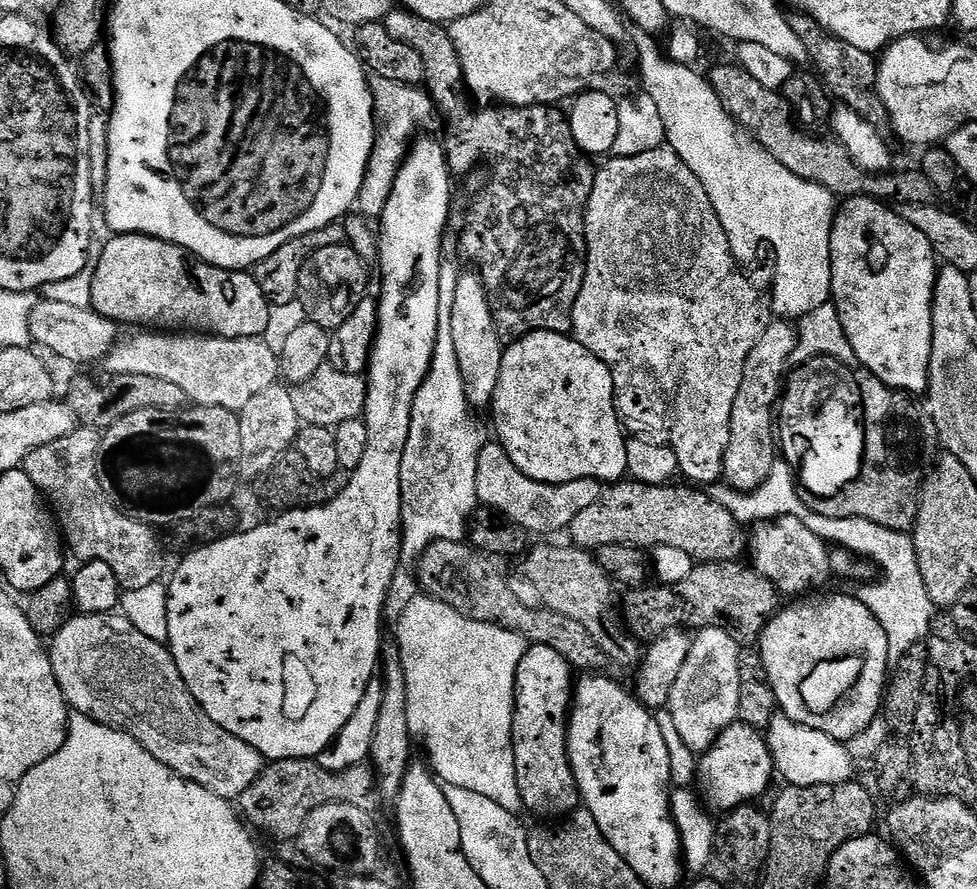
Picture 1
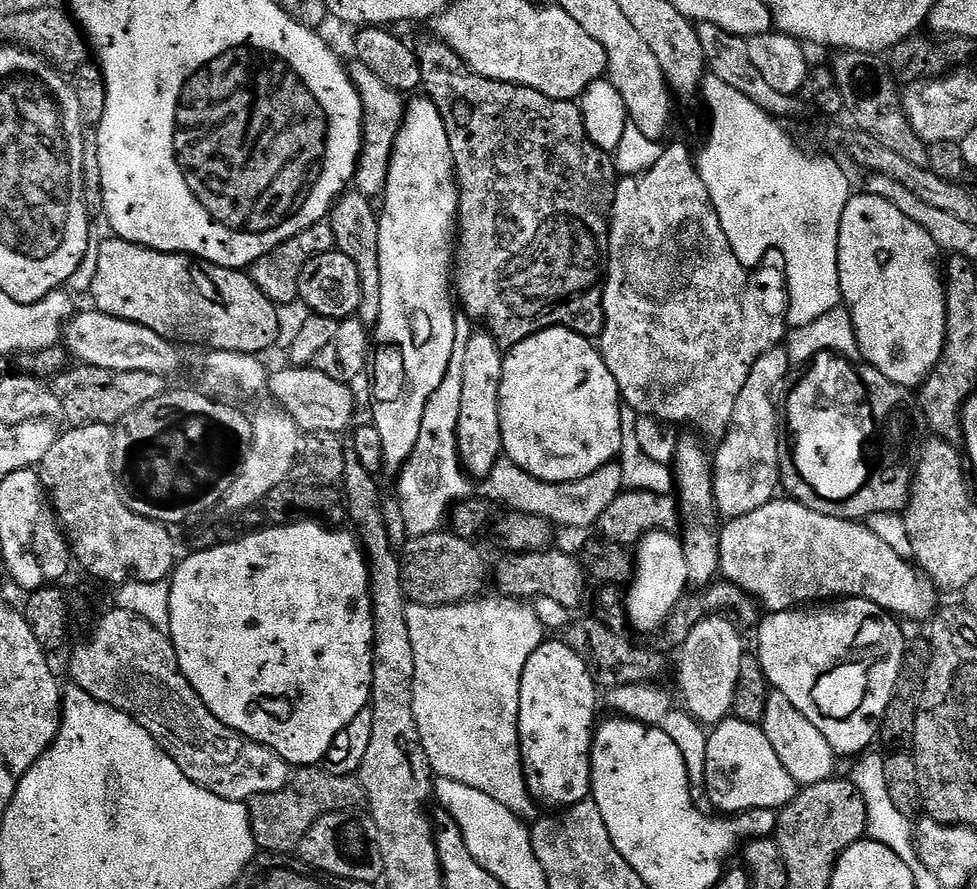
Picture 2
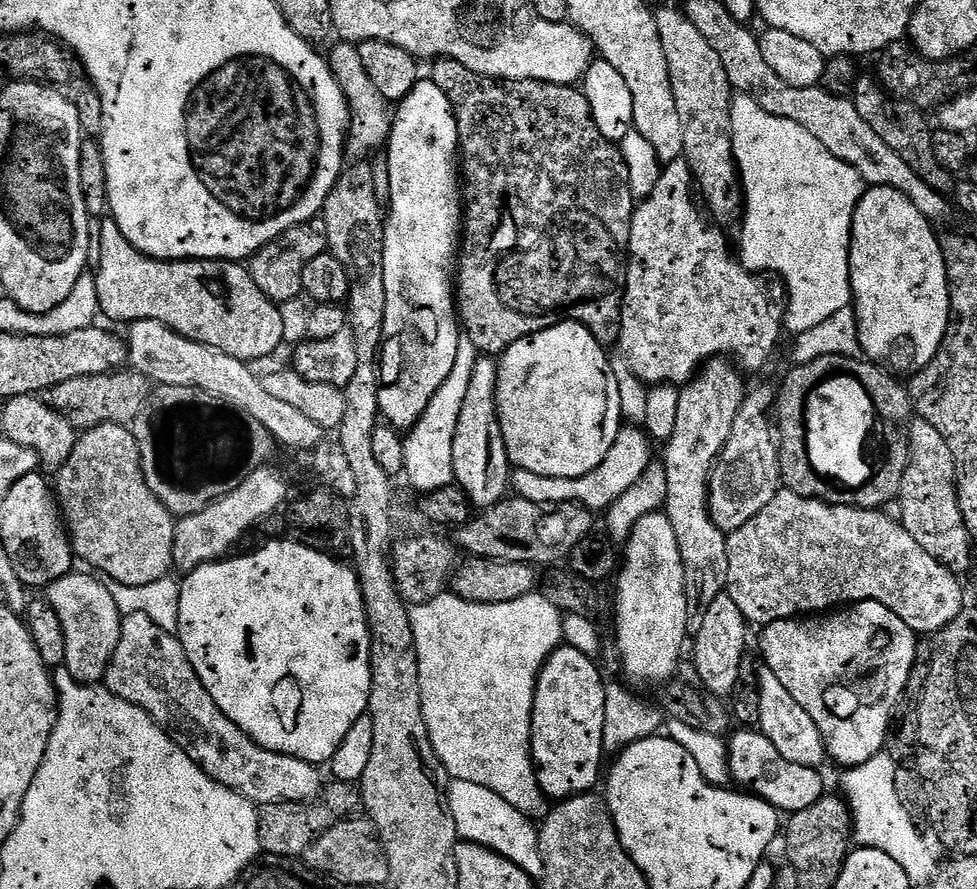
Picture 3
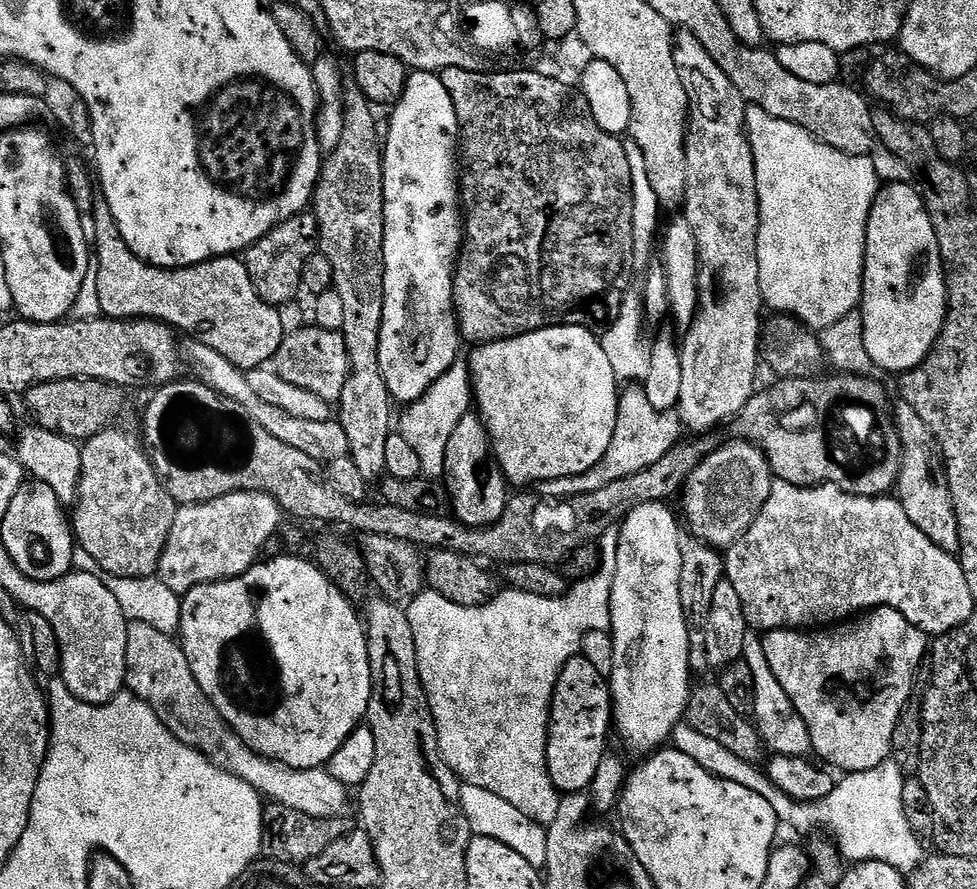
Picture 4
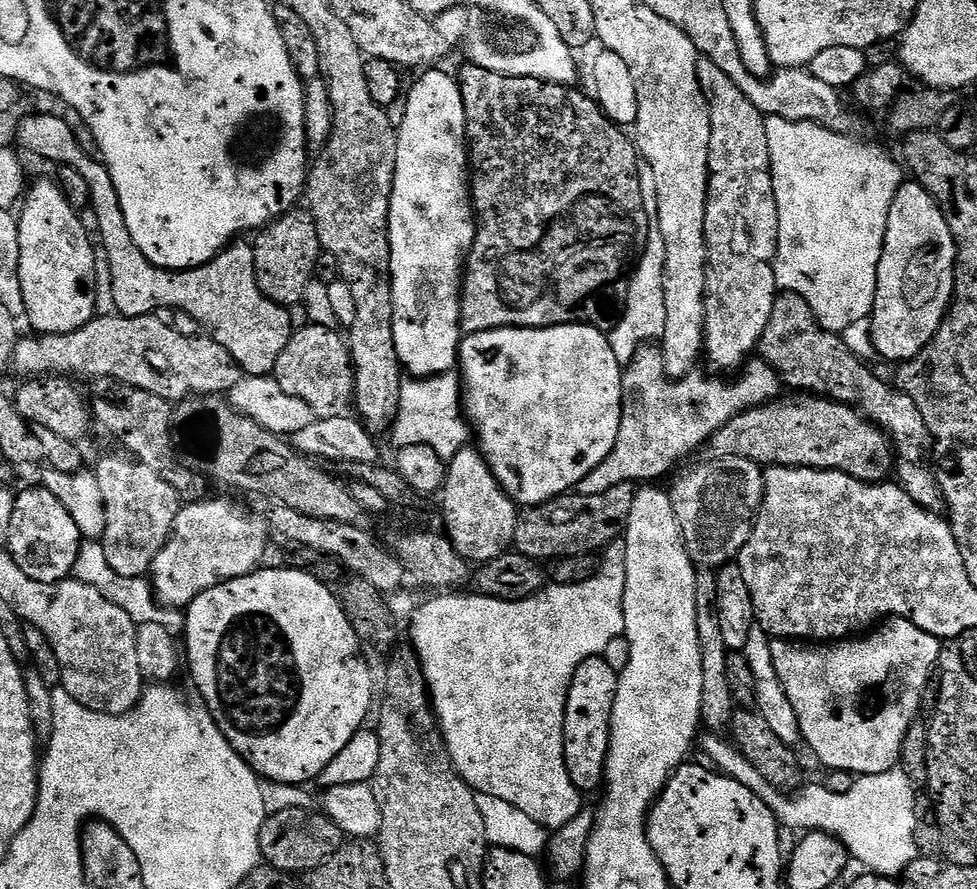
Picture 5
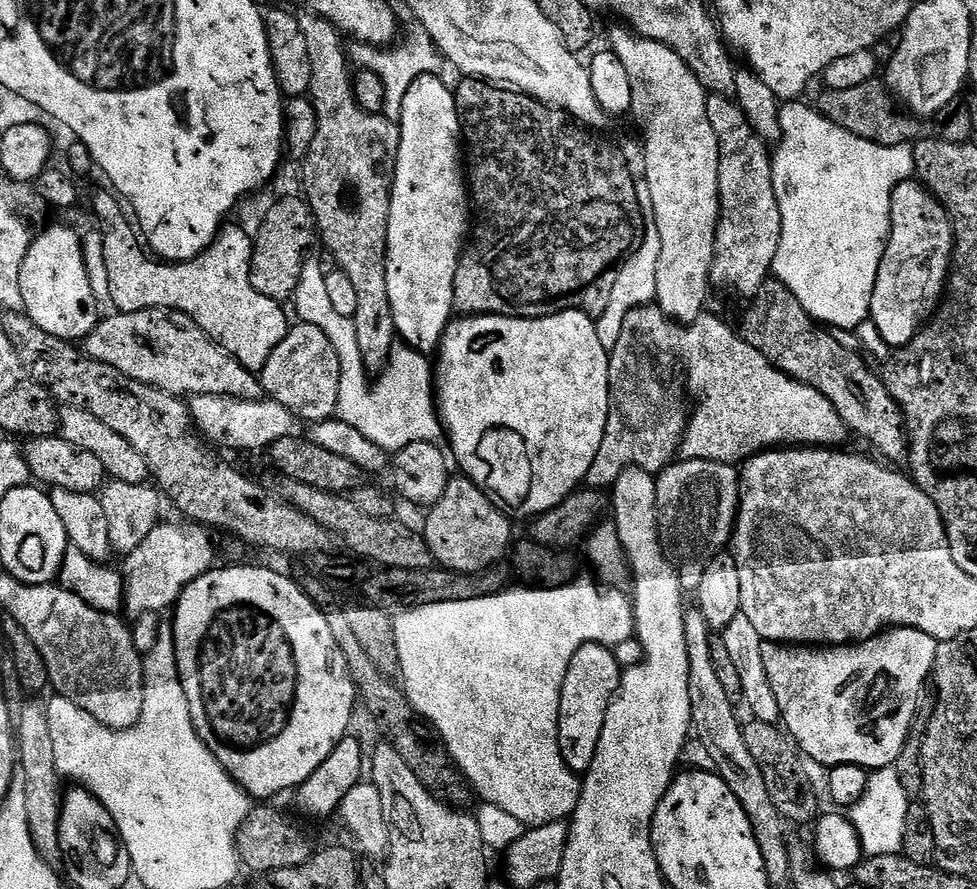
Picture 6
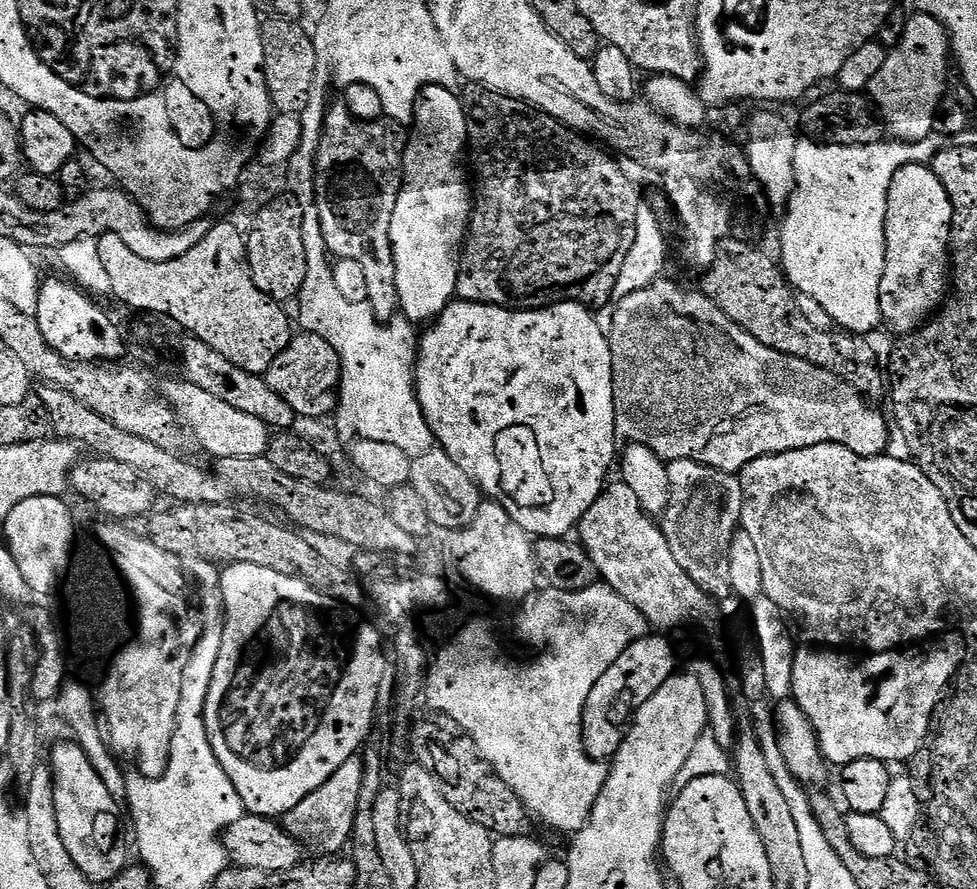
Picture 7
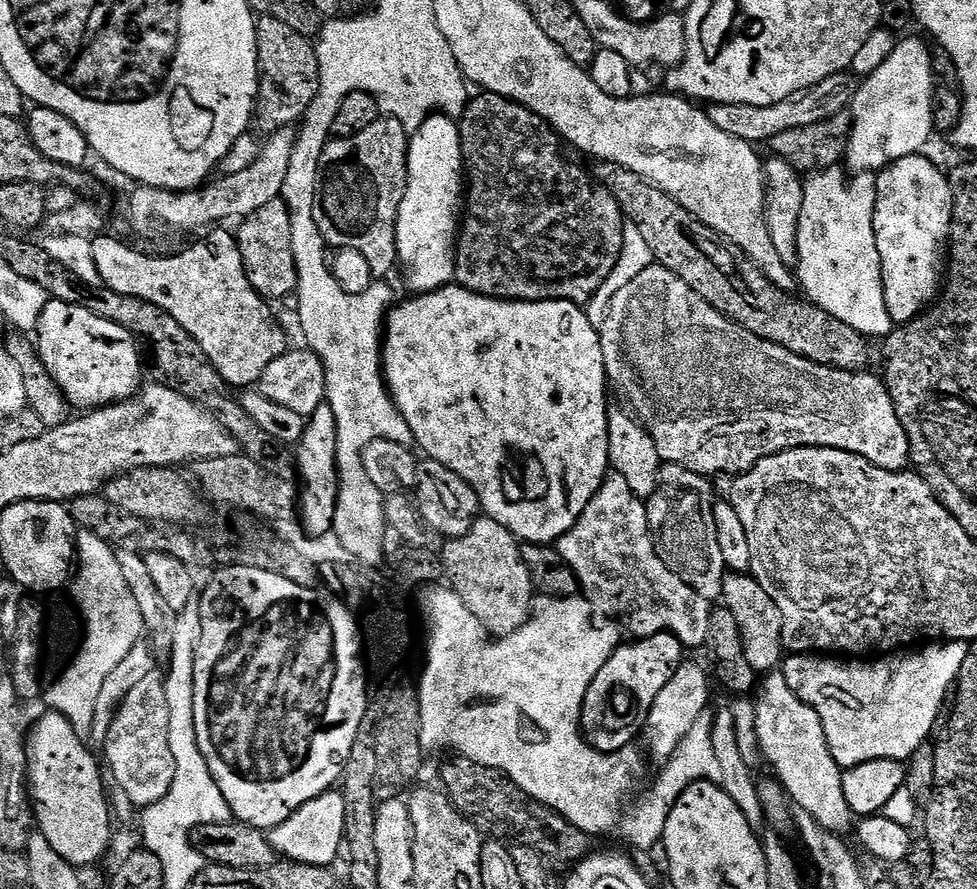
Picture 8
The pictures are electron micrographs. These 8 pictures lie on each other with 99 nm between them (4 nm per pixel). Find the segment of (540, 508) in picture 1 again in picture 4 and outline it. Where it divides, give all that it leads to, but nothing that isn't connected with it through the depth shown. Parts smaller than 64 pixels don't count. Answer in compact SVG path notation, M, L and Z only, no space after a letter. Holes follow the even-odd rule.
M632 386L629 392L620 392L620 405L618 406L618 418L614 438L606 450L606 454L590 470L586 470L581 476L567 476L557 480L545 480L542 485L543 495L548 498L567 498L569 496L581 496L590 494L594 490L602 490L602 486L610 486L610 482L618 482L630 474L638 474L658 458L666 458L670 449L681 443L682 425L680 417L675 411L659 412L650 406L650 398L646 398L643 387Z

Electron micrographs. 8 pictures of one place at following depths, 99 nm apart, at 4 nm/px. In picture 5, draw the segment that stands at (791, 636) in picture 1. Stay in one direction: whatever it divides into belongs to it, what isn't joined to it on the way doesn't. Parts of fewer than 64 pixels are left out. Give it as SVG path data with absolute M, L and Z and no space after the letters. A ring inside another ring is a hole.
M888 618L872 631L857 635L860 636L857 640L841 638L835 642L812 644L791 644L776 638L770 646L770 658L774 658L774 670L782 690L790 706L794 706L794 714L798 714L803 743L812 747L813 754L825 764L825 769L850 772L857 777L882 774L897 767L908 727L917 719L919 712L916 711L920 708L928 675L931 672L933 675L939 665L942 647L940 637L931 636L909 620Z

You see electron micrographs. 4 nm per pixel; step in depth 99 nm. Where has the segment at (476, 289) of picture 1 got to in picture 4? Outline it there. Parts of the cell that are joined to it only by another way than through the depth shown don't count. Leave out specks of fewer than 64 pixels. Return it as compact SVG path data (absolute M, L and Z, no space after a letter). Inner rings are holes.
M469 410L462 422L458 422L454 434L450 434L444 471L455 519L467 528L489 528L502 518L502 510L506 510L508 505L510 485L496 461L484 420L475 411Z

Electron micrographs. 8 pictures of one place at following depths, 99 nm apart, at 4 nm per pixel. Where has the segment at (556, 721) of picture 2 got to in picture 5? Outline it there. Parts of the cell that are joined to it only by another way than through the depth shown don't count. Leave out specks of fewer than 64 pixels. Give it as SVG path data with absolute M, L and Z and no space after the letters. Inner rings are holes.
M603 655L591 656L578 666L568 687L568 698L562 705L562 727L564 730L564 762L570 774L570 782L574 782L581 794L588 794L601 787L604 777L604 763L608 760L608 731L612 707L616 697L618 672L611 669Z

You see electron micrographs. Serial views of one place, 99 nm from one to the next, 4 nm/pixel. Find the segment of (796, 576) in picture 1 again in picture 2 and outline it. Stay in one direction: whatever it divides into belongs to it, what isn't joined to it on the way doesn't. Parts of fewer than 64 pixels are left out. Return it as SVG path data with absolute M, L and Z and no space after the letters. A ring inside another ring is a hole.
M777 498L766 506L758 506L758 510L750 514L742 514L742 518L734 518L727 521L719 529L720 539L720 570L719 575L725 581L736 584L742 590L746 590L760 605L761 609L768 612L791 612L793 608L808 606L813 603L804 586L800 584L796 576L800 560L812 564L812 574L824 572L820 576L826 576L830 580L830 586L820 586L818 590L822 594L828 594L828 602L837 598L855 598L857 600L869 600L878 606L882 606L887 612L891 612L897 618L908 620L924 620L937 611L936 595L938 589L927 576L923 575L911 559L899 556L874 530L868 528L867 523L858 520L843 520L822 514L810 506L800 504L791 498Z

